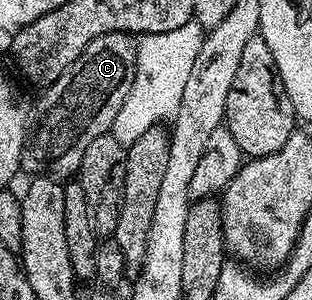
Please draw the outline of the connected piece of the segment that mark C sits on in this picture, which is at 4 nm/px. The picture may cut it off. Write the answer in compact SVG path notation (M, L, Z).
M127 33L99 35L35 101L35 124L21 153L21 169L29 175L69 179L81 168L83 152L99 135L110 132L135 83L137 46Z

